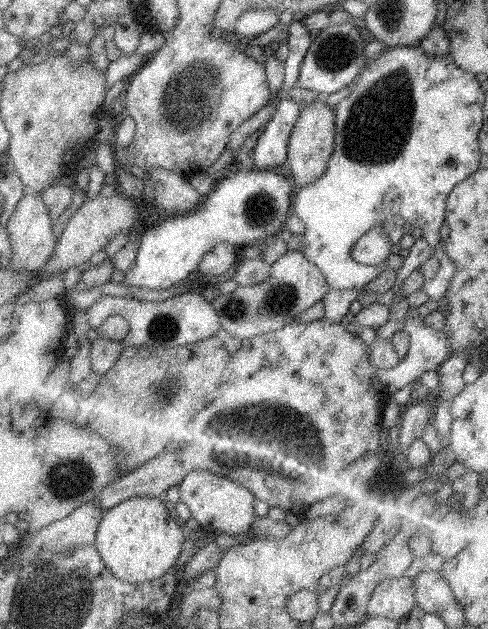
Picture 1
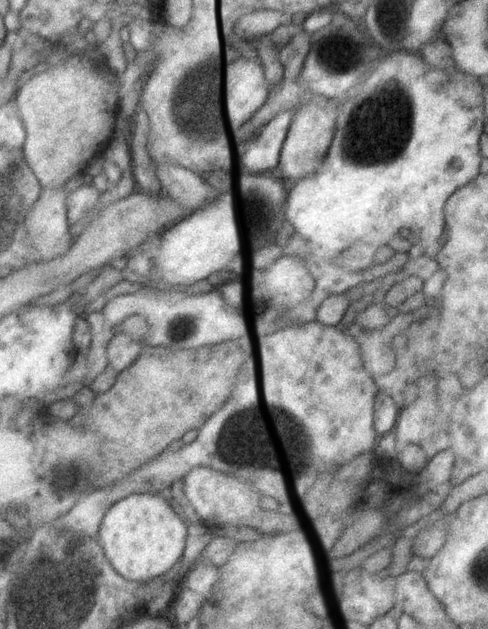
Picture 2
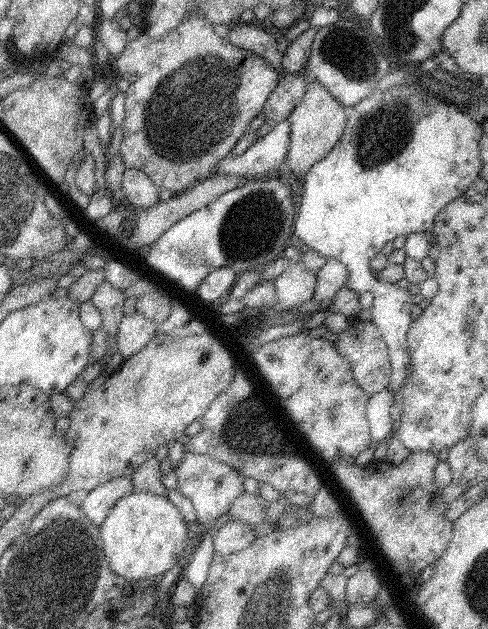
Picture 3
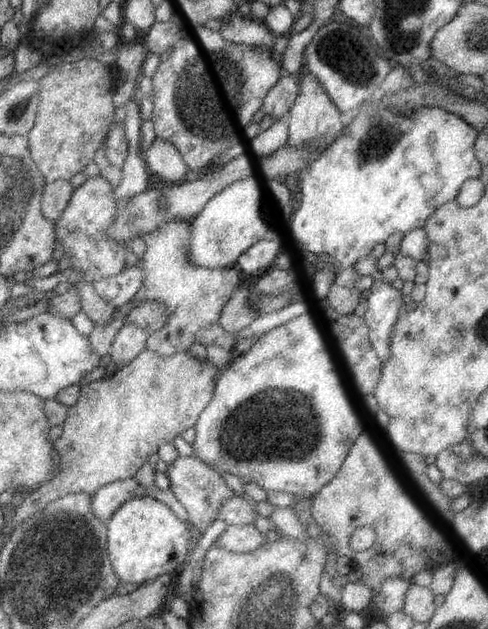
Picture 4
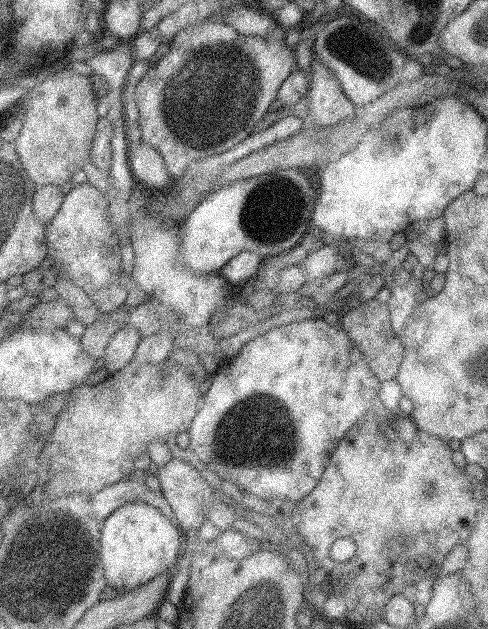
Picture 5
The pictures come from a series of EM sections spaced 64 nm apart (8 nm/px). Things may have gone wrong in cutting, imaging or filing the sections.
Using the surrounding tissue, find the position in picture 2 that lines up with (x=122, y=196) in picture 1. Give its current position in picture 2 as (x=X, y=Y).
(x=139, y=196)

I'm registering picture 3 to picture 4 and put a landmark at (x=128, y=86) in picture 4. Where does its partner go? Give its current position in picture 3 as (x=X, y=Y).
(x=100, y=105)

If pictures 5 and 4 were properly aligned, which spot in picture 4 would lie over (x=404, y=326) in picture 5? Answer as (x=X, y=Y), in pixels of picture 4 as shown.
(x=381, y=339)

